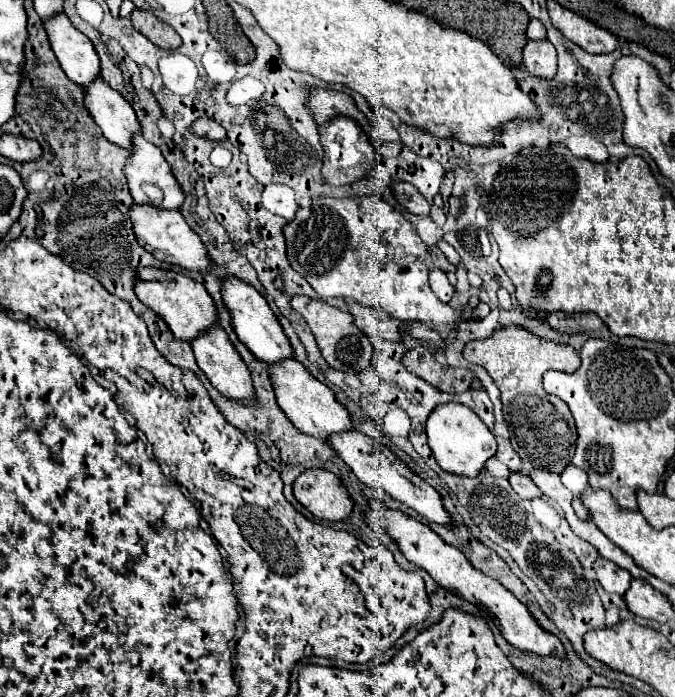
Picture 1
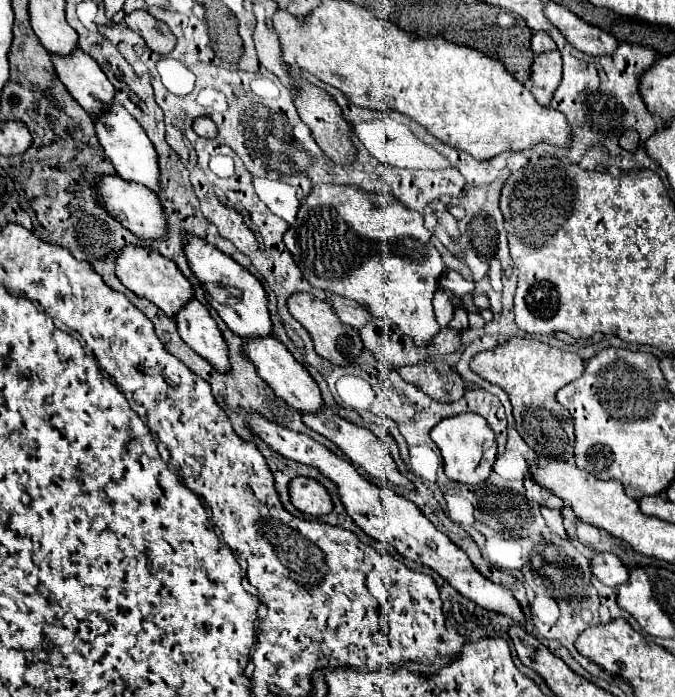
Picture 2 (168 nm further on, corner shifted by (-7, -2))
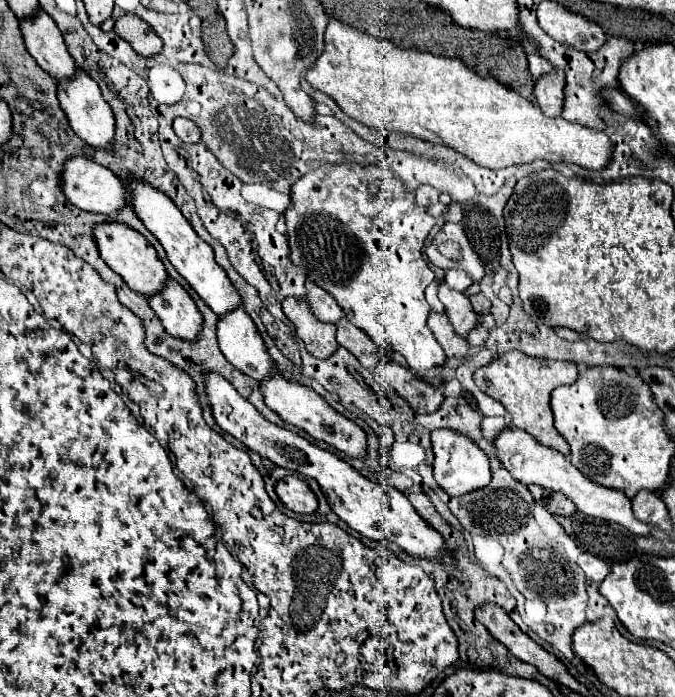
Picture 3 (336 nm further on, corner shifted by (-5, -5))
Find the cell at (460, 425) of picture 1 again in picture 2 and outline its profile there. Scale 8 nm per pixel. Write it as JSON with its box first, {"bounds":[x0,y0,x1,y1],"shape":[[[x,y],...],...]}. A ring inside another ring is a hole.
{"bounds":[431,412,497,484],"shape":[[[463,412],[447,420],[441,420],[431,430],[431,440],[439,448],[443,456],[445,474],[451,480],[463,482],[463,484],[481,484],[489,478],[497,458],[497,438],[495,438],[495,432],[489,428],[487,420],[483,420],[475,412]]]}

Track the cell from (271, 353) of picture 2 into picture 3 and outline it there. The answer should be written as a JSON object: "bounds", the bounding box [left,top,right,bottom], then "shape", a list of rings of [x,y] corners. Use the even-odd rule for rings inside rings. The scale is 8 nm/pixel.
{"bounds":[215,307,275,381],"shape":[[[243,307],[221,315],[217,319],[215,333],[221,353],[231,361],[233,367],[257,381],[273,373],[275,365],[265,349],[265,343],[255,323]]]}

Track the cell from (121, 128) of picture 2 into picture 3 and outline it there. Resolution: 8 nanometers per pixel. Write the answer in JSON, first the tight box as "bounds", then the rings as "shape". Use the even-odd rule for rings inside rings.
{"bounds":[57,71,115,149],"shape":[[[85,71],[77,73],[77,77],[73,77],[73,81],[57,81],[57,99],[59,99],[63,113],[69,119],[71,129],[77,133],[77,137],[81,137],[85,143],[89,143],[93,147],[109,149],[109,145],[113,141],[113,133],[115,133],[113,111],[105,103],[103,95],[99,91],[99,85]]]}

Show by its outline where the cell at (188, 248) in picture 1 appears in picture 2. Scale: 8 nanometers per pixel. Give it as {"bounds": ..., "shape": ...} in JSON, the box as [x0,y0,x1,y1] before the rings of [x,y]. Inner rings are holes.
{"bounds":[97,176,169,240],"shape":[[[103,176],[97,182],[97,194],[99,194],[99,202],[127,228],[131,230],[135,236],[139,236],[141,240],[163,240],[169,232],[167,226],[167,216],[163,214],[163,206],[157,198],[155,192],[151,192],[145,186],[137,186],[131,184],[119,176]]]}

